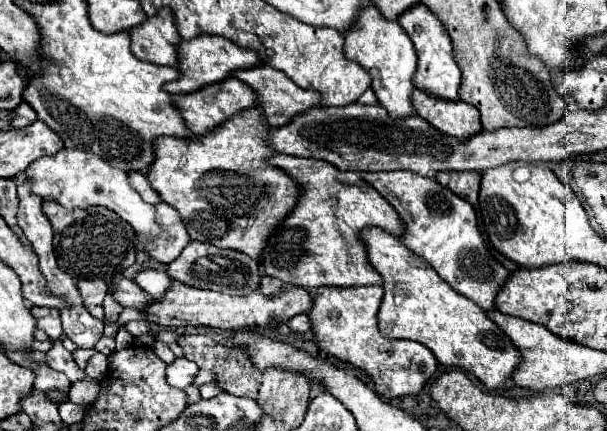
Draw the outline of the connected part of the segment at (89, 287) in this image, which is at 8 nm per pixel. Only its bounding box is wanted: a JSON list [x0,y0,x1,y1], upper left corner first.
[77,281,107,319]

